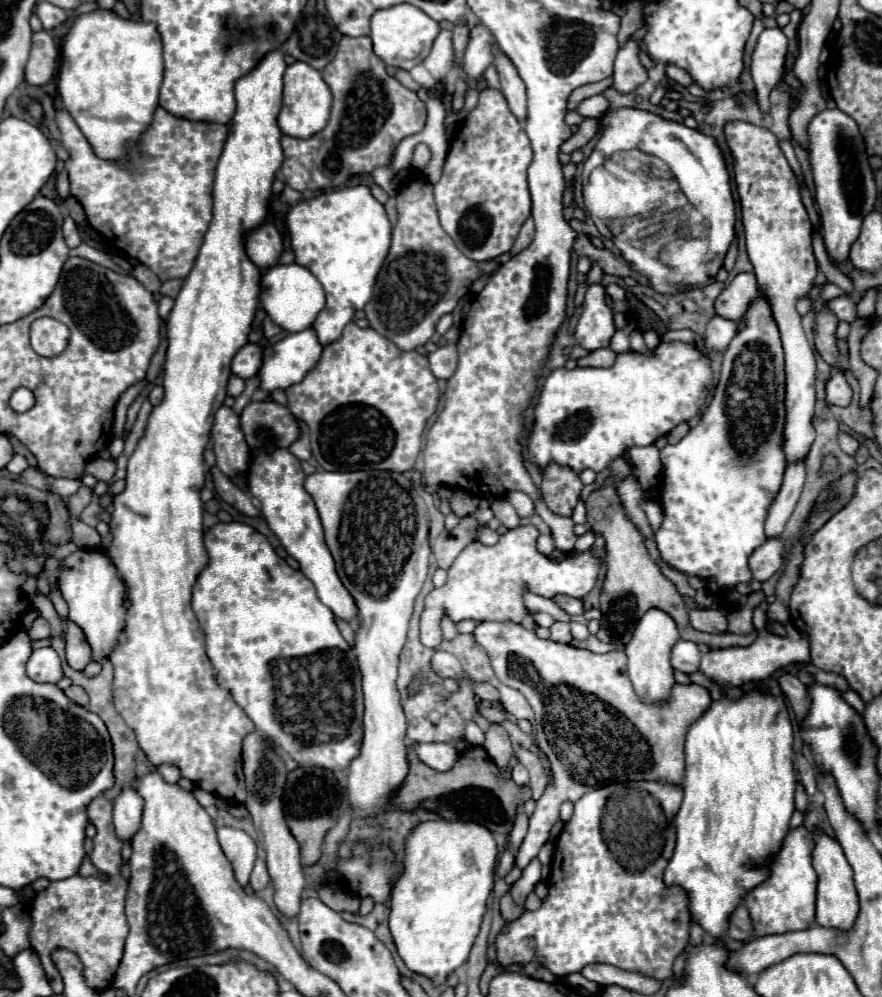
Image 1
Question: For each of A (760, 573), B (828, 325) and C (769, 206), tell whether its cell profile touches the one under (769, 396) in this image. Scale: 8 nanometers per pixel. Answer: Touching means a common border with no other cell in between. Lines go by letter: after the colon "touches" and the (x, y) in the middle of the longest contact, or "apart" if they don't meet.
A: touches (751, 555)
B: apart
C: touches (784, 373)

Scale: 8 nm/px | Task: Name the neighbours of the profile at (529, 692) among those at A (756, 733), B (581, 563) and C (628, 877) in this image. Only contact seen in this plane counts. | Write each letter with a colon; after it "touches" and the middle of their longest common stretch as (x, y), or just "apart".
A: touches (685, 741)
B: touches (500, 622)
C: touches (627, 784)

